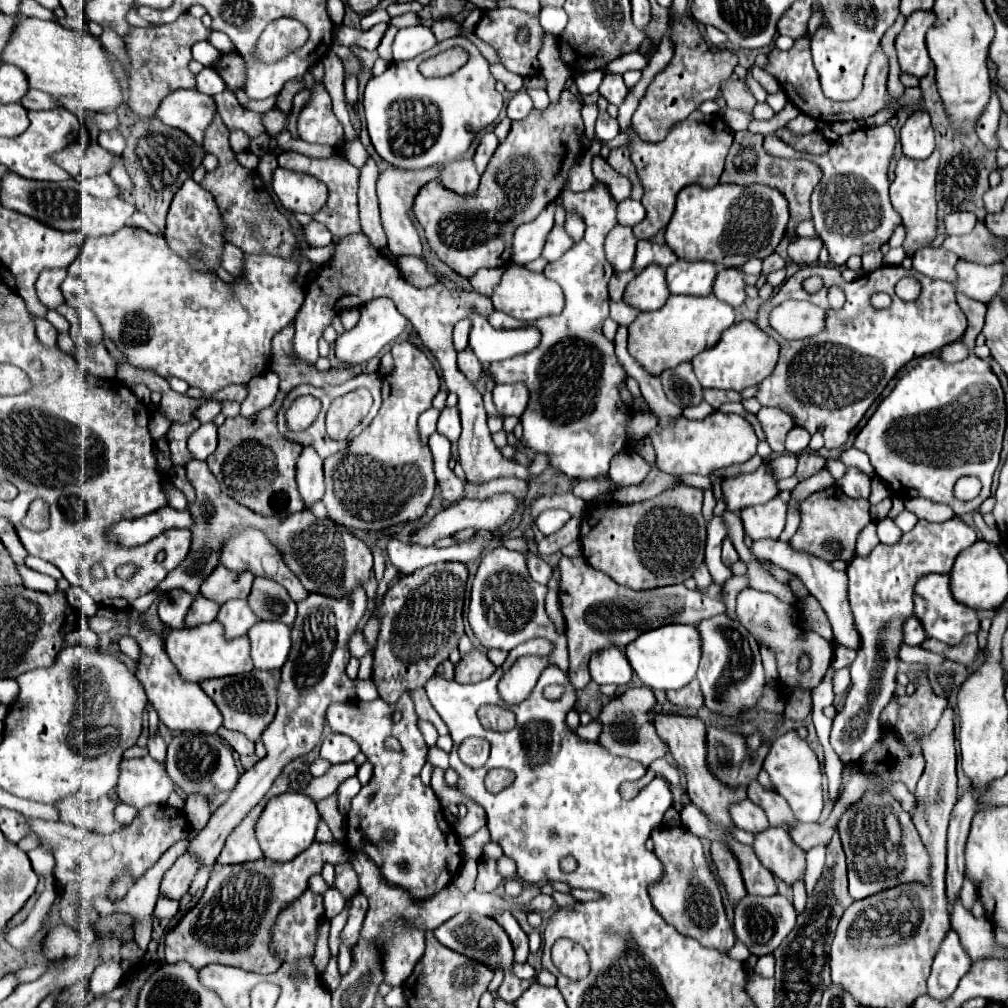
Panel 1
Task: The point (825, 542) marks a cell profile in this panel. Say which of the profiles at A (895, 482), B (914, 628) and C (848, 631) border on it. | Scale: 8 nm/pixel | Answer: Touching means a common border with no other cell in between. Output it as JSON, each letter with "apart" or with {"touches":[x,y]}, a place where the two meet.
{"A":"apart","B":"apart","C":{"touches":[808,554]}}

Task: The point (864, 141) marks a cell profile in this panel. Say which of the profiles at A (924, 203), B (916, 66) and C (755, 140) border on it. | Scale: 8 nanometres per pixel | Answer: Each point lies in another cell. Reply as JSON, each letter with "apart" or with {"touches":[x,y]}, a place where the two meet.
{"A":{"touches":[892,205]},"B":"apart","C":{"touches":[797,158]}}

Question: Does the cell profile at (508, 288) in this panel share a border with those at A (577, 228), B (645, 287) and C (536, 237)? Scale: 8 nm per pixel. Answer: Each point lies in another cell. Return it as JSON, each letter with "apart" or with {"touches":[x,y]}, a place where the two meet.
{"A":"apart","B":"apart","C":{"touches":[518,263]}}

